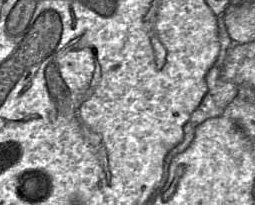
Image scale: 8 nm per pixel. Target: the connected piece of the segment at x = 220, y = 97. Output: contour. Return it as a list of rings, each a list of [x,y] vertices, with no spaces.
[[[217,19],[220,52],[206,75],[207,92],[183,127],[184,137],[174,147],[174,154],[184,151],[192,143],[197,126],[209,118],[221,116],[225,108],[237,97],[239,86],[222,79],[225,58],[234,41],[229,36],[223,21]]]

